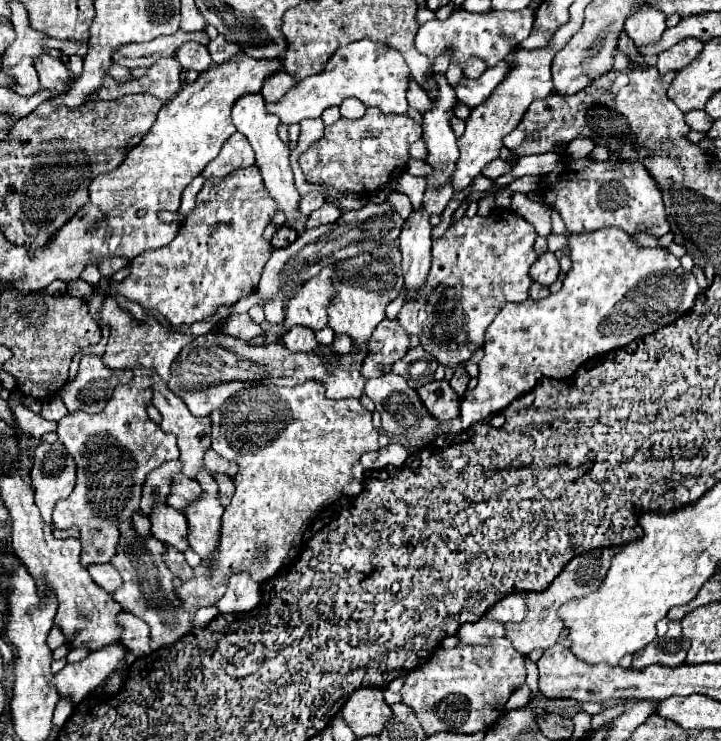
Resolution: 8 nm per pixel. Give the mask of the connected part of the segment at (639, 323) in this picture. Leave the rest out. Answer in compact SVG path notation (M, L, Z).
M603 228L589 234L571 234L569 238L573 266L563 280L563 288L543 300L527 298L521 304L507 304L487 328L485 356L479 362L479 384L475 390L469 390L461 402L463 428L469 428L501 412L515 398L527 394L539 378L567 378L589 358L601 356L615 348L623 348L639 336L661 330L663 326L683 316L695 304L695 298L699 294L695 276L691 272L685 272L679 260L667 250L639 248L631 236L619 228Z

